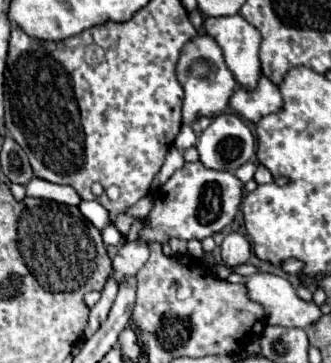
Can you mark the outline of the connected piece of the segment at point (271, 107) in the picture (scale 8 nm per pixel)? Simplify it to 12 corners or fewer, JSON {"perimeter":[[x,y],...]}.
{"perimeter":[[264,74],[254,90],[234,90],[230,106],[250,122],[278,112],[282,96]]}

